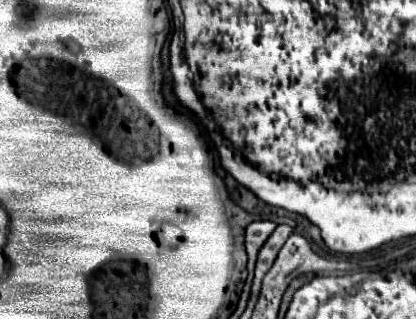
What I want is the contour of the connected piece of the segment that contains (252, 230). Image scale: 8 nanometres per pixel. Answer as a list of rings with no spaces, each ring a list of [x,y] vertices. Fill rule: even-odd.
[[[257,221],[257,223],[251,223],[247,227],[247,231],[245,231],[245,247],[247,247],[247,255],[249,255],[249,263],[247,263],[249,275],[253,275],[259,249],[265,245],[265,241],[269,239],[269,235],[273,233],[275,227],[277,225],[273,221]]]

